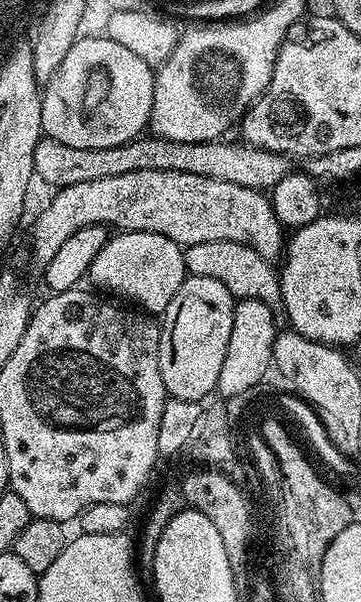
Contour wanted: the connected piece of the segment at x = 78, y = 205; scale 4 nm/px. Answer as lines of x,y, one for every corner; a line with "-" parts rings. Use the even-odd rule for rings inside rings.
127,171
127,175
91,179
91,183
71,183
71,187
57,189
54,194
49,206
33,221
33,261
37,267
51,263
59,247
63,247
75,231
86,229
89,225
114,225
113,229
117,231
155,232
182,247
230,240
231,243
247,244
268,259
280,258
287,241
283,226
273,210
272,200
262,190
239,187
239,183
227,183
223,179
187,175
183,171

